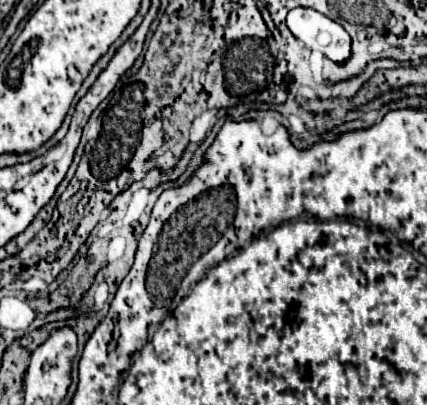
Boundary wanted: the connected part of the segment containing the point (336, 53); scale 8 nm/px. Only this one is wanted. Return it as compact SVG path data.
M294 8L288 12L290 32L310 50L318 50L334 62L342 62L350 54L348 32L328 16L312 8Z

